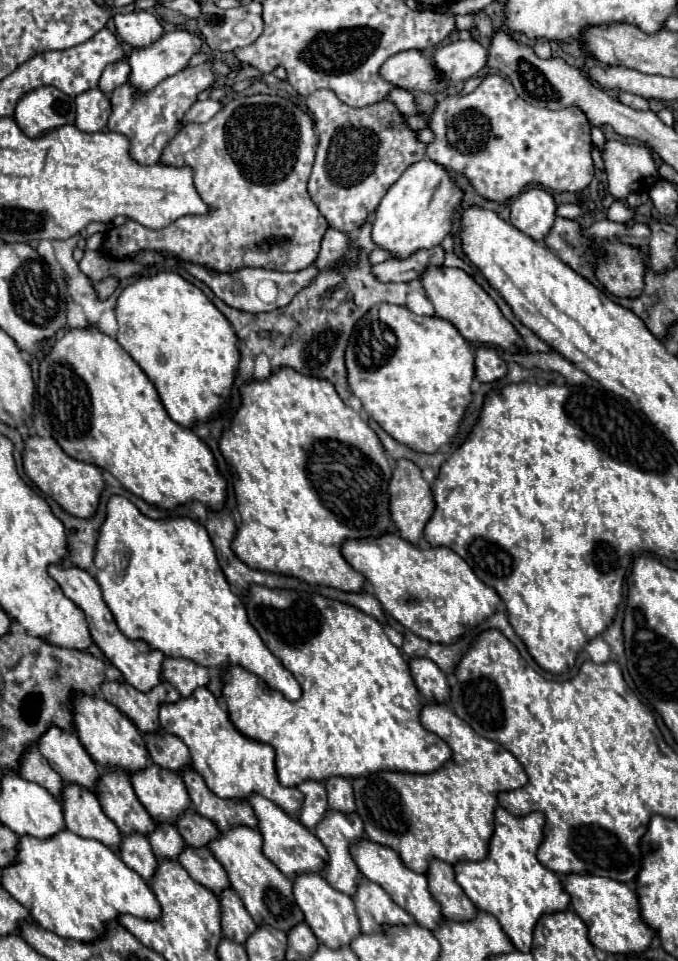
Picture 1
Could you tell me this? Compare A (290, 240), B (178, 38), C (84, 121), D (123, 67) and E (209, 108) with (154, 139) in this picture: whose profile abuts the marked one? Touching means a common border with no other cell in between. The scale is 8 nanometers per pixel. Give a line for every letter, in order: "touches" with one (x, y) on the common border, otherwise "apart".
A: touches (169, 142)
B: touches (153, 86)
C: touches (111, 109)
D: touches (119, 86)
E: touches (187, 112)

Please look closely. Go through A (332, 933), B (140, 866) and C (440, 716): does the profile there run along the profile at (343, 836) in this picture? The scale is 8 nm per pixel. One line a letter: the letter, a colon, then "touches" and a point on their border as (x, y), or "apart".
A: touches (333, 886)
B: apart
C: touches (362, 822)

